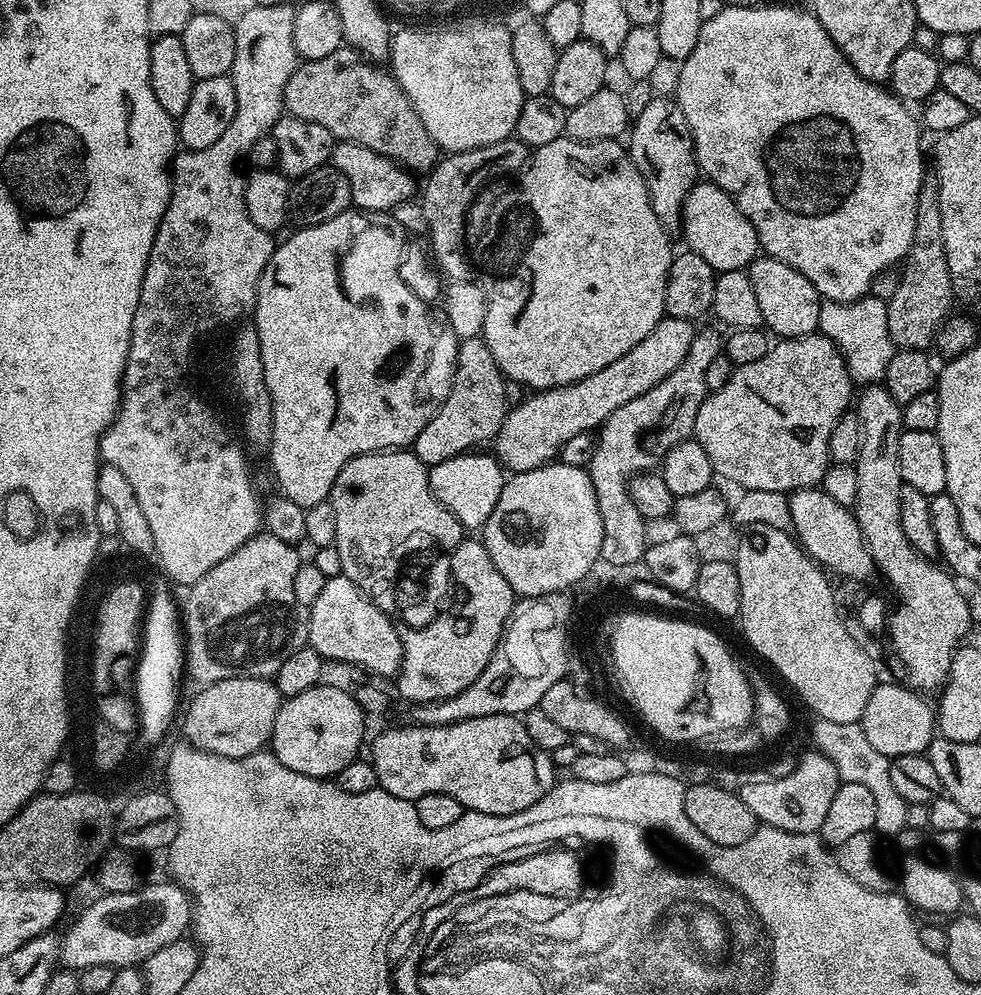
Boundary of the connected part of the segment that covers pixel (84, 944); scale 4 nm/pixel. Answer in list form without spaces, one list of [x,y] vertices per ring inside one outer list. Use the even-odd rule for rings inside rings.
[[[175,882],[145,883],[126,894],[100,894],[97,900],[73,922],[60,940],[59,963],[68,970],[90,966],[130,968],[181,939],[192,923],[192,899]]]

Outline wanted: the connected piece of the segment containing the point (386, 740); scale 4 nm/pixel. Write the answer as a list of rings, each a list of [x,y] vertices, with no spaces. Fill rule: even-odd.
[[[490,714],[457,724],[405,724],[405,728],[386,729],[373,742],[370,753],[377,785],[398,798],[414,802],[422,798],[422,794],[450,794],[450,798],[458,798],[461,806],[469,812],[509,816],[534,806],[542,794],[556,785],[558,769],[549,753],[530,742],[523,719],[506,714]]]

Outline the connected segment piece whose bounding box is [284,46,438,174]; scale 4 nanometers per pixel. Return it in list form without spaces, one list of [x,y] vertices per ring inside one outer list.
[[[341,46],[334,54],[326,54],[326,58],[306,60],[297,63],[294,74],[290,74],[290,82],[286,82],[284,91],[284,111],[287,115],[297,116],[306,122],[318,122],[318,126],[326,126],[337,141],[366,146],[366,150],[374,150],[391,160],[393,164],[413,174],[427,174],[436,167],[438,149],[434,138],[426,134],[426,126],[422,126],[422,118],[414,110],[410,98],[402,90],[391,71],[382,69],[373,61],[364,59],[355,48]]]

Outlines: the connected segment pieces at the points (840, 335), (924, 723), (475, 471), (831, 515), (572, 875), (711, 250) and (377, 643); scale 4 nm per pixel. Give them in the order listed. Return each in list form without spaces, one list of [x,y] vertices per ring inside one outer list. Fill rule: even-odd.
[[[870,294],[852,303],[824,300],[819,308],[819,333],[838,346],[853,381],[862,386],[883,381],[886,368],[896,351],[886,324],[887,301],[883,297],[880,299],[875,296]]]
[[[877,683],[858,722],[860,729],[866,734],[866,742],[870,742],[870,746],[874,746],[878,754],[889,758],[902,754],[927,753],[937,731],[937,717],[934,715],[933,705],[928,705],[924,701],[927,699],[921,693],[900,684]]]
[[[480,450],[465,452],[462,456],[446,458],[446,462],[438,462],[428,469],[428,481],[434,498],[446,506],[446,510],[450,510],[450,514],[454,514],[466,530],[483,529],[490,514],[494,514],[494,506],[498,506],[498,498],[504,489],[505,469],[495,455],[483,456],[482,453]]]
[[[820,486],[799,488],[787,499],[792,519],[791,531],[800,547],[821,568],[829,573],[837,572],[848,580],[864,580],[868,575],[873,575],[872,555],[862,538],[862,530],[852,508],[838,506],[838,502],[834,502],[834,498],[830,498],[830,494],[826,494]]]
[[[552,852],[552,856],[532,856],[532,860],[520,860],[520,864],[508,864],[508,868],[500,868],[484,888],[476,888],[476,892],[466,890],[468,896],[454,894],[452,898],[435,905],[432,908],[425,907],[419,917],[421,937],[427,938],[434,934],[438,926],[442,926],[444,920],[452,917],[452,913],[463,904],[469,904],[472,900],[481,900],[491,896],[501,896],[511,892],[526,891],[530,894],[546,894],[547,896],[559,896],[572,898],[581,891],[580,868],[576,868],[576,860],[572,856],[564,856],[564,852]]]
[[[698,182],[686,194],[684,215],[682,217],[682,237],[686,243],[687,251],[696,252],[706,262],[710,262],[712,269],[717,272],[730,270],[744,270],[756,259],[761,251],[758,234],[754,226],[738,210],[738,206],[717,184],[711,182]]]
[[[342,574],[330,576],[326,586],[318,593],[318,599],[306,612],[308,618],[308,644],[325,661],[337,660],[340,664],[353,664],[356,668],[365,668],[373,672],[373,677],[395,677],[402,662],[402,642],[399,627],[389,613],[378,610],[371,598],[354,582]]]

